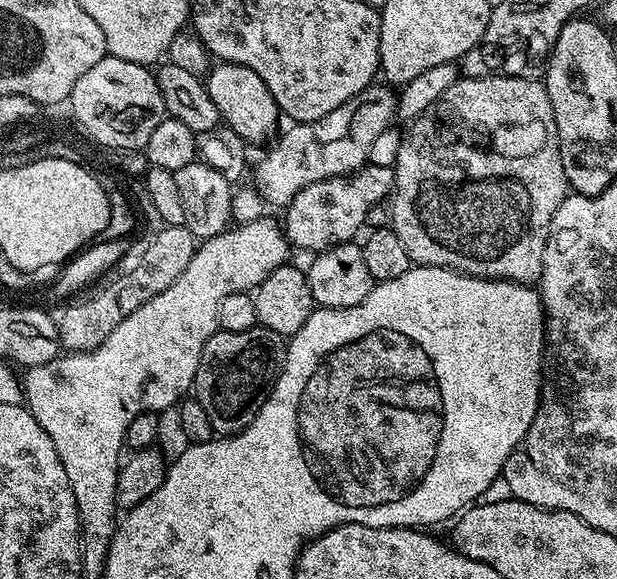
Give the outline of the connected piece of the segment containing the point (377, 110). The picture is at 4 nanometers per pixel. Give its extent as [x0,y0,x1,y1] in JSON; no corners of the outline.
[256,82,397,206]

